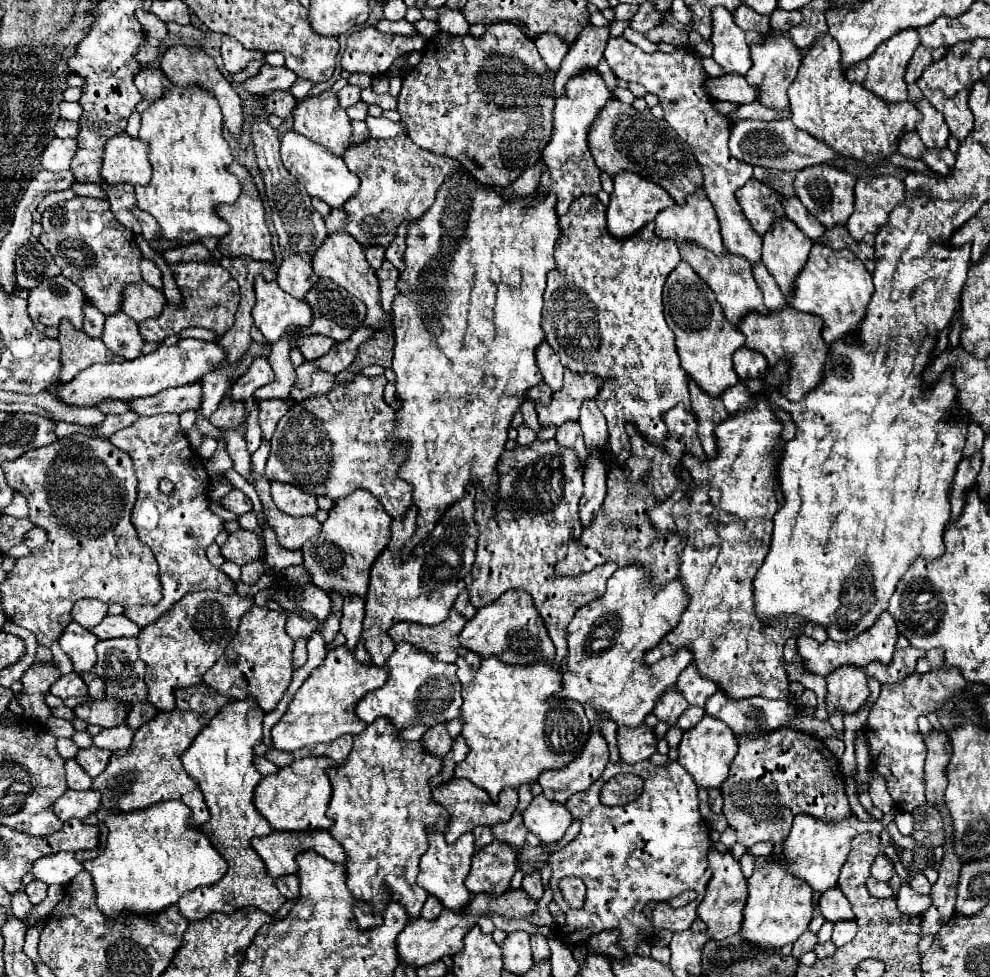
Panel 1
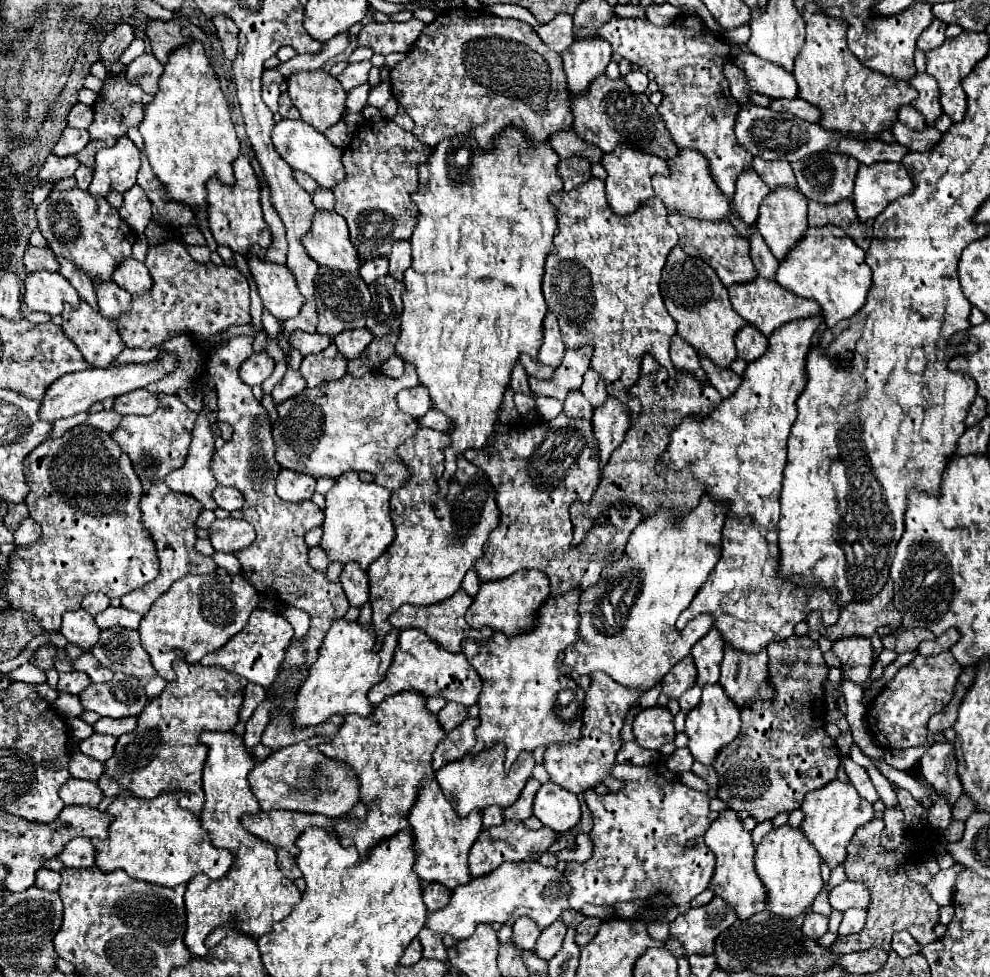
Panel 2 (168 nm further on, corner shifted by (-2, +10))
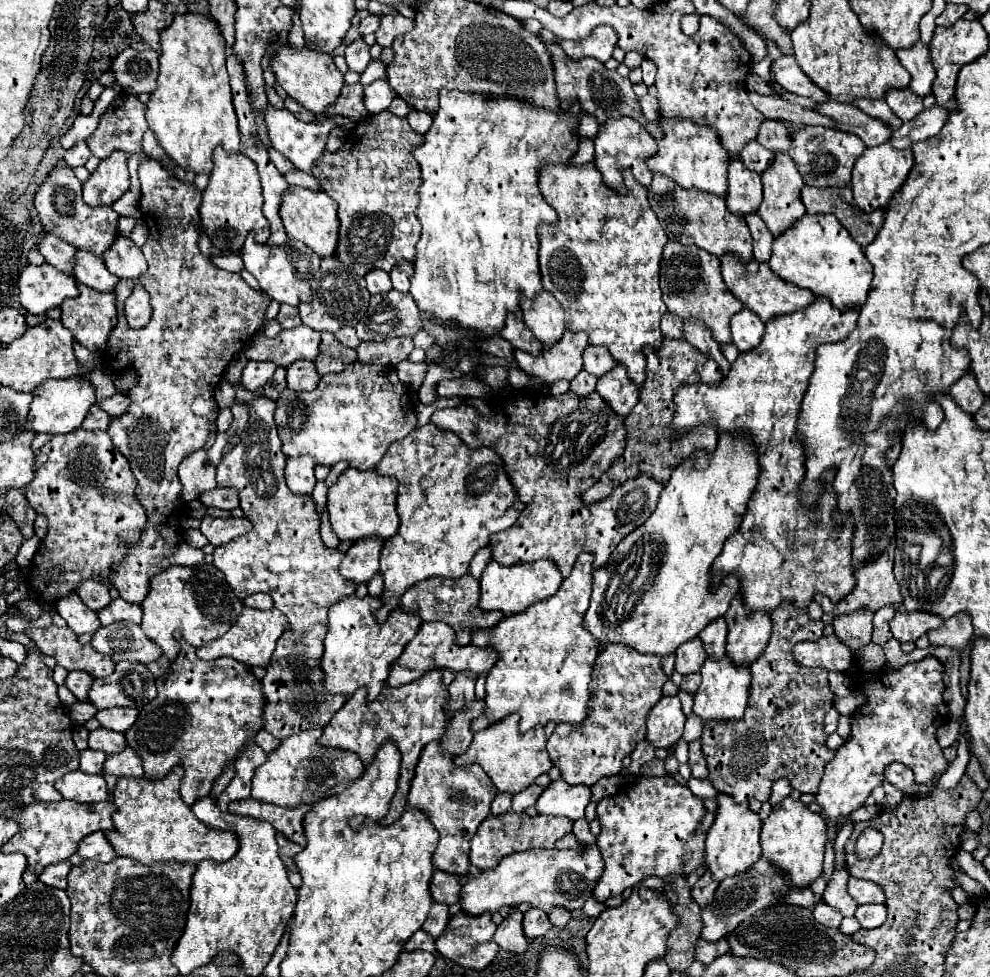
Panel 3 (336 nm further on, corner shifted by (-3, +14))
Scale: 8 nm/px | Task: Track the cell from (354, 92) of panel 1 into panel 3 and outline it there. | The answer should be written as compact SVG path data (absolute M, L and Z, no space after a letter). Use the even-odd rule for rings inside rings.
M356 39L352 41L348 47L346 47L346 63L348 63L348 69L354 71L354 73L364 73L368 63L372 61L370 57L370 47L362 41L362 39Z

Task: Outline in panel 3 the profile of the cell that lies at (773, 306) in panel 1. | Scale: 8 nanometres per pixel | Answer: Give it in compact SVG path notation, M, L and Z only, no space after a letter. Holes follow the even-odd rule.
M750 213L750 217L746 217L746 223L748 223L752 239L754 239L754 259L756 261L768 261L772 255L774 235L768 231L764 221L756 213Z

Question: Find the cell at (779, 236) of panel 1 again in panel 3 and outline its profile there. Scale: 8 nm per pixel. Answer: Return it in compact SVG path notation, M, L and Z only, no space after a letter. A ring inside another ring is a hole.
M776 153L776 161L770 169L766 169L766 173L762 173L762 183L764 183L764 201L758 207L758 215L762 217L762 221L766 223L766 227L770 229L770 233L774 237L778 237L782 231L786 231L792 223L796 223L804 213L804 203L800 199L800 189L804 185L802 175L798 173L794 161L790 161L788 153Z

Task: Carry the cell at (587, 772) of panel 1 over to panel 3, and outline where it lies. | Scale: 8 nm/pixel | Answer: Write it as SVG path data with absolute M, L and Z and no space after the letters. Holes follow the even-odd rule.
M606 645L596 657L594 675L590 683L590 701L588 715L582 725L556 725L554 733L548 739L548 755L552 763L560 769L562 779L570 785L594 785L602 777L614 777L622 771L622 759L630 755L638 741L646 737L646 713L654 707L662 697L662 685L666 683L666 675L660 667L660 657L640 655L634 649L626 649L626 645Z

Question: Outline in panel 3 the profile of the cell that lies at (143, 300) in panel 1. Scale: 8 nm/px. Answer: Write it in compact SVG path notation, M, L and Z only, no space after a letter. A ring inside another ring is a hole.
M118 237L118 241L114 241L112 249L104 257L104 263L108 271L120 279L138 281L138 277L146 273L146 259L128 237Z

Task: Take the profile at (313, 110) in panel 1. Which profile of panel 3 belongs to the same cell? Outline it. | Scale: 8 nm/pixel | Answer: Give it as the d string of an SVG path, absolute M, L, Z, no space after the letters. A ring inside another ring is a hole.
M284 45L276 51L276 57L272 59L272 69L276 73L278 85L292 99L296 99L308 111L312 111L318 121L328 119L326 109L336 103L336 99L338 99L338 95L344 87L344 75L336 69L332 55L318 53L318 51L312 51L312 49L306 49L306 47L296 51L296 49L290 49L288 45Z

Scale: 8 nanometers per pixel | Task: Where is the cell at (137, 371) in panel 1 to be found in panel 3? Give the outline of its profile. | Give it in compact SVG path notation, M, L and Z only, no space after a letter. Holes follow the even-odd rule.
M70 377L70 379L46 379L42 385L34 389L34 401L30 405L26 429L34 429L36 433L70 433L78 429L84 421L88 409L94 405L94 385L84 377Z

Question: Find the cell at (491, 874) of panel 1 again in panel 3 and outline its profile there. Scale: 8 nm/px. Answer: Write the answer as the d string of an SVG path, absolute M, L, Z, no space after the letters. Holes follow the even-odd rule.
M508 811L498 817L488 817L478 827L476 835L470 839L470 863L478 869L492 869L504 855L528 851L528 849L550 849L554 843L572 831L572 821L550 815L530 817L526 813Z

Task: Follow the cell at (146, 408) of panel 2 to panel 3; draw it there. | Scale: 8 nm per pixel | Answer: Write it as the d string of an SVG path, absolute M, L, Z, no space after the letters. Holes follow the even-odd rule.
M114 393L112 397L108 397L106 401L100 403L100 407L110 413L110 417L120 417L122 413L128 411L128 405L130 405L130 397L126 397L124 393Z

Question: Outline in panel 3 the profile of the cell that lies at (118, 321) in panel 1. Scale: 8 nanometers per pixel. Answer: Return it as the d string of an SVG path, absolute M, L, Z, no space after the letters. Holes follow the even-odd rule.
M78 251L76 257L76 269L74 269L74 277L76 281L84 283L86 287L100 291L100 293L110 293L116 289L118 285L118 277L114 277L102 259L94 257L94 253L86 253L86 251Z

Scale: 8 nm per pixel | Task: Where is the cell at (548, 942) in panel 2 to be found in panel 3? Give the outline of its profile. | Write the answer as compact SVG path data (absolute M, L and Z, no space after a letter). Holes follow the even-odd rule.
M552 909L548 913L548 917L550 917L550 923L554 927L558 927L558 929L564 929L568 925L568 921L570 921L570 913L566 913L566 909Z

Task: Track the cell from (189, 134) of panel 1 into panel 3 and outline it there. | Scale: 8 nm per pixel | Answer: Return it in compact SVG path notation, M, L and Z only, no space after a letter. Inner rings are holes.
M176 15L170 29L162 31L162 51L160 51L160 75L158 87L150 95L146 121L148 127L154 131L158 145L164 149L168 157L172 157L182 169L192 169L196 175L212 171L212 153L218 145L224 147L226 153L240 151L240 131L236 113L232 107L232 93L228 85L226 73L226 45L212 21L202 15Z

